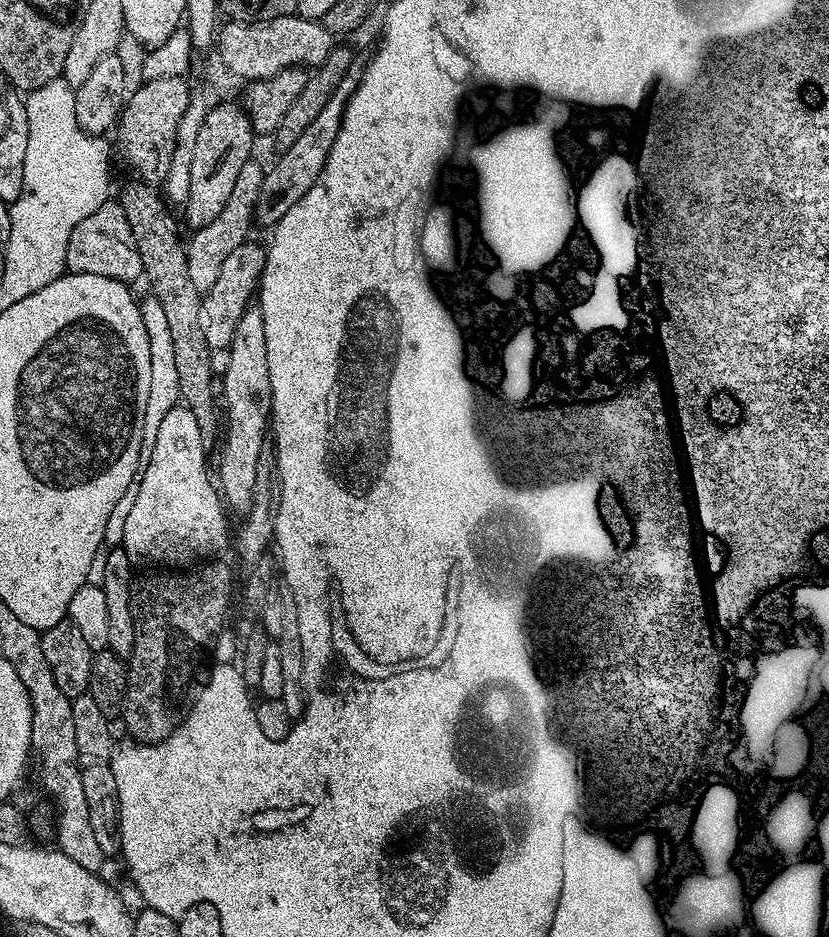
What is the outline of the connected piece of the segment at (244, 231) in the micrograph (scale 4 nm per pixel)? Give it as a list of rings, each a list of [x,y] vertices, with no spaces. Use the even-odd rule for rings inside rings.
[[[256,162],[242,166],[238,174],[238,182],[234,182],[234,190],[230,198],[226,198],[226,206],[222,208],[222,214],[218,214],[214,222],[197,228],[191,233],[192,241],[188,240],[186,244],[190,279],[201,294],[206,294],[214,286],[214,278],[218,278],[216,270],[208,270],[208,266],[216,268],[218,260],[224,254],[230,254],[230,250],[238,250],[238,246],[242,246],[249,239],[248,231],[254,228],[256,204],[260,201],[264,173],[265,169],[259,168]]]

